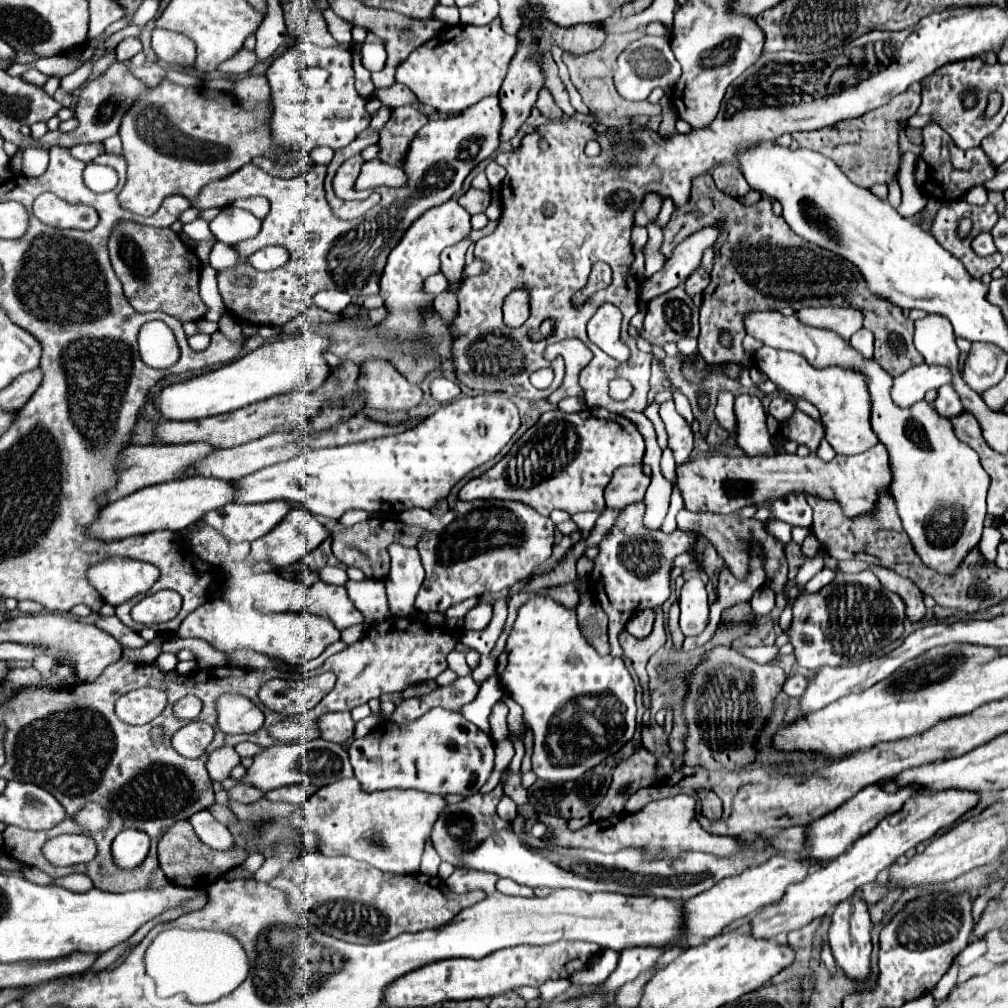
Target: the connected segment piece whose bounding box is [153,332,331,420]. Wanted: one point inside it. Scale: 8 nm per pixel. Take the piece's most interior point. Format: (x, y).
(281, 366)

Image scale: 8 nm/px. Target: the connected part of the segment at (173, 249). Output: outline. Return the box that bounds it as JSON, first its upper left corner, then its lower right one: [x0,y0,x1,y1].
[109,220,207,322]

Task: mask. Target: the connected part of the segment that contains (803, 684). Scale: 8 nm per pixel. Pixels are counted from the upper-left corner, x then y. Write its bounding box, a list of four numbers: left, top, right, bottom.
[783,676,807,698]

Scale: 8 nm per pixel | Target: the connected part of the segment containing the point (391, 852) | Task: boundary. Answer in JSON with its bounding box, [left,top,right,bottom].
[291,778,443,874]

